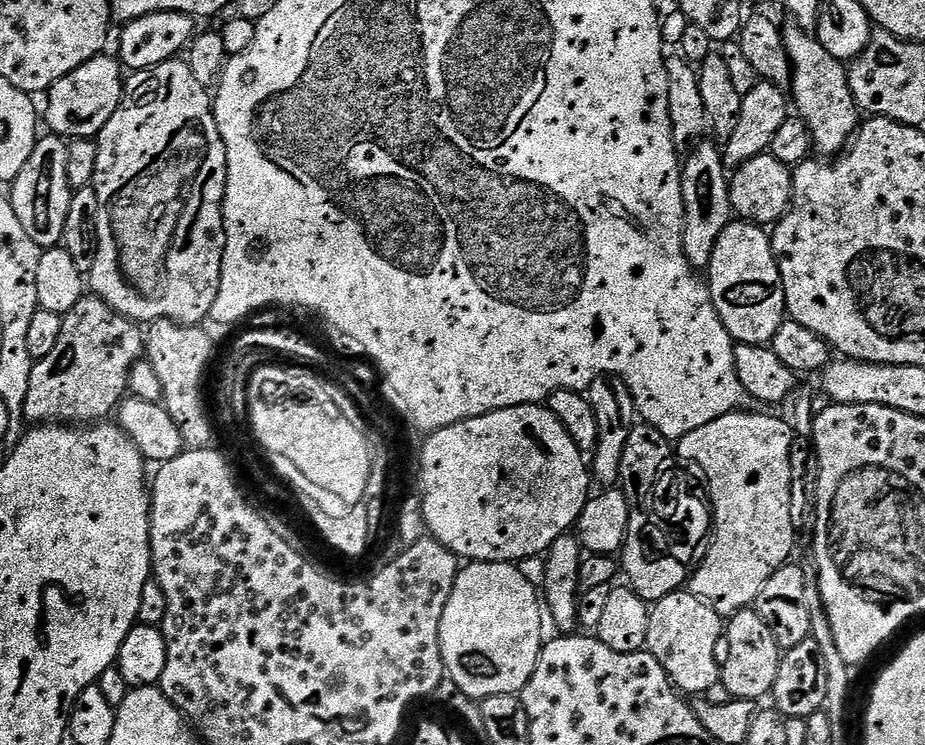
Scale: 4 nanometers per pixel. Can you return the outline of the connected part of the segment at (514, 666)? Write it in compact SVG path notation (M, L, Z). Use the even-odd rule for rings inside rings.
M465 563L454 582L450 602L442 610L440 645L447 679L477 702L494 694L519 694L530 682L546 640L543 619L538 588L522 576L515 563Z

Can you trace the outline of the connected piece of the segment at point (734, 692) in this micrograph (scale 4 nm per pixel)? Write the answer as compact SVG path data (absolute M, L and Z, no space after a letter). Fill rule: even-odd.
M745 610L731 617L726 624L726 652L722 660L722 682L730 690L733 700L763 701L771 693L774 680L778 678L782 649L770 634L770 626L762 622L755 610Z

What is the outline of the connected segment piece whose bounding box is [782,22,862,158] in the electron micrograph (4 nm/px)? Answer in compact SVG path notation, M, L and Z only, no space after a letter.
M785 23L782 31L784 45L792 59L790 100L795 115L806 122L812 135L813 149L821 157L835 157L847 149L862 120L848 85L848 69L821 46L811 31L801 28L799 24Z

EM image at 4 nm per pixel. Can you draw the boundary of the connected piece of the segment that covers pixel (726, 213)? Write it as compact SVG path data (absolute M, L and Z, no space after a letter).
M712 142L697 144L683 161L680 181L684 203L684 253L693 268L704 270L714 254L714 246L718 246L718 238L722 238L722 230L734 220L728 189L730 172L721 149Z

